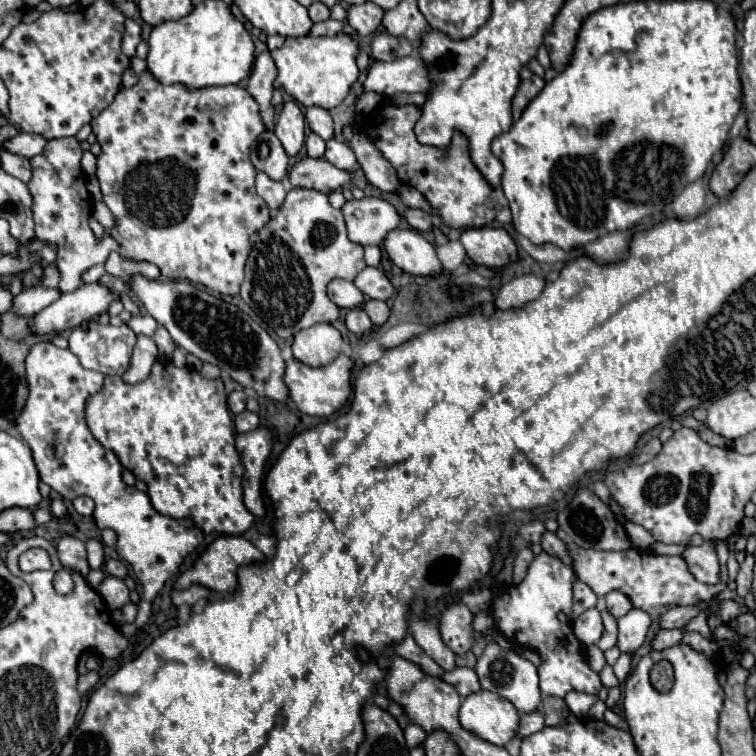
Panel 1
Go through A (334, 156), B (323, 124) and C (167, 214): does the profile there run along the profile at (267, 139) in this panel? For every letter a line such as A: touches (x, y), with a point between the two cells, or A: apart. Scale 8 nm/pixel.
A: apart
B: apart
C: touches (250, 149)

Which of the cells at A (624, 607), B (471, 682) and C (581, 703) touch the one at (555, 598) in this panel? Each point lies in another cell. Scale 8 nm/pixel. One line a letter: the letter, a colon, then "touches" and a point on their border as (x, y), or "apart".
A: apart
B: apart
C: touches (580, 692)

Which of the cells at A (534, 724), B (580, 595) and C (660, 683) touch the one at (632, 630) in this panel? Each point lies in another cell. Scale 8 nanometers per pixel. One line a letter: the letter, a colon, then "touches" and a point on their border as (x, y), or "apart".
A: apart
B: apart
C: apart

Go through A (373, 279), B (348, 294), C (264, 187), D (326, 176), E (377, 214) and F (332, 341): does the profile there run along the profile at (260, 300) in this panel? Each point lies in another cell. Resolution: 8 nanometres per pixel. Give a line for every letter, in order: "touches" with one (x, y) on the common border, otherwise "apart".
A: touches (358, 273)
B: touches (326, 289)
C: touches (283, 201)
D: touches (309, 188)
E: touches (347, 231)
F: touches (311, 326)

